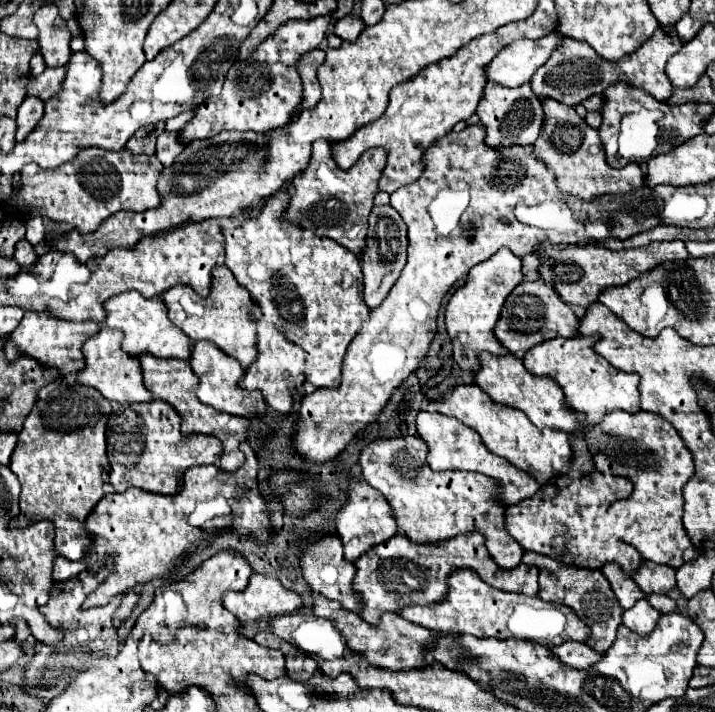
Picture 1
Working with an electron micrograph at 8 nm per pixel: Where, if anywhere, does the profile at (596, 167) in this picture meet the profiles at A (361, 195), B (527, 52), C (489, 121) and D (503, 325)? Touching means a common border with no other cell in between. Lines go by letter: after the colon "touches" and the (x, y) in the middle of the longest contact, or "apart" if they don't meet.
A: apart
B: apart
C: touches (542, 123)
D: apart

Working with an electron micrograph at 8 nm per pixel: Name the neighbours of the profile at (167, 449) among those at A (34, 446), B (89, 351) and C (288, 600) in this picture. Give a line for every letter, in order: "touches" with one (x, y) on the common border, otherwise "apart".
A: touches (105, 446)
B: touches (138, 401)
C: apart

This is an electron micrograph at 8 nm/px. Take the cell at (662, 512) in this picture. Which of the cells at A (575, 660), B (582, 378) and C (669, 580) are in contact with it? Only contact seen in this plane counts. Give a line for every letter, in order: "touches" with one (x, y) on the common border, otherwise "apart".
A: apart
B: touches (611, 412)
C: touches (659, 563)

